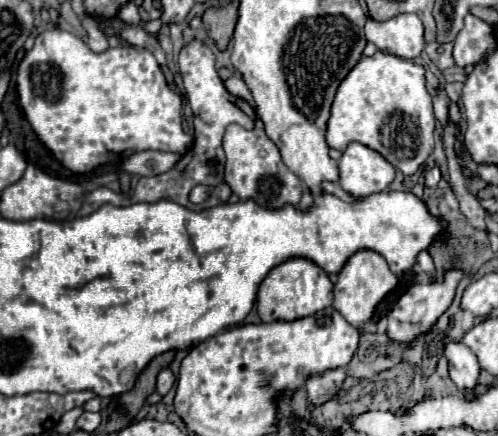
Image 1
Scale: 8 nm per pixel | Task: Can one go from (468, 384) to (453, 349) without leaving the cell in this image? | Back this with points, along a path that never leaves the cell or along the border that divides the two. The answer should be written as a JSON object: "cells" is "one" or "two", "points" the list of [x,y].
{"cells":"one","points":[[471,368]]}

